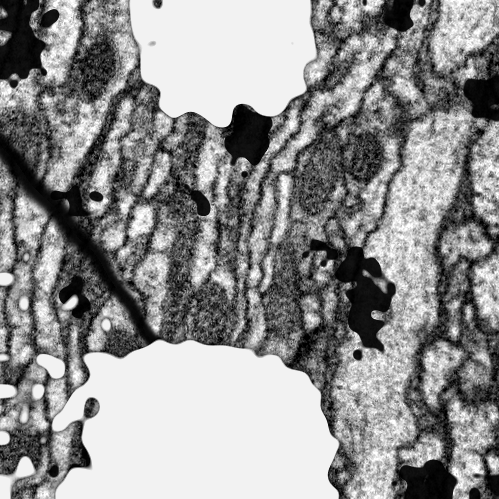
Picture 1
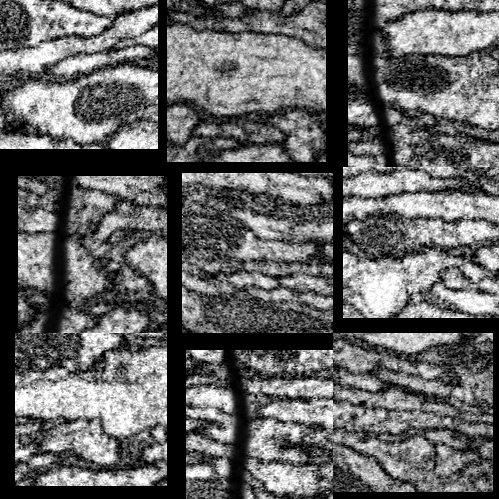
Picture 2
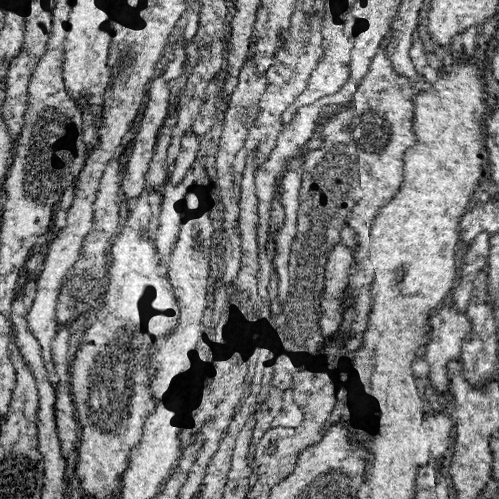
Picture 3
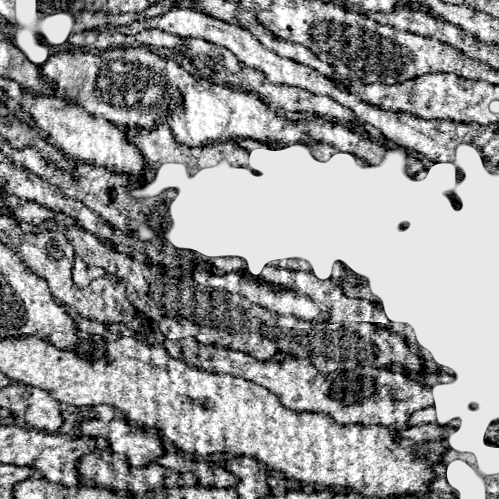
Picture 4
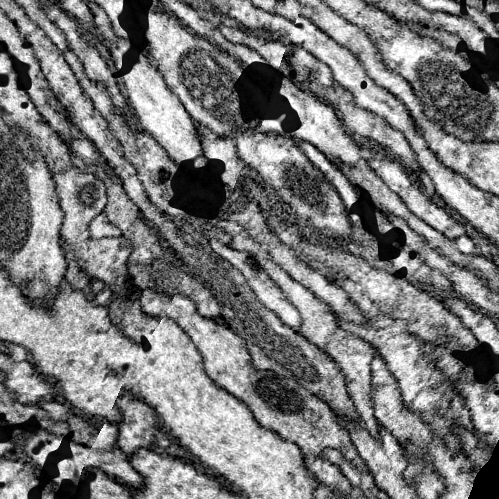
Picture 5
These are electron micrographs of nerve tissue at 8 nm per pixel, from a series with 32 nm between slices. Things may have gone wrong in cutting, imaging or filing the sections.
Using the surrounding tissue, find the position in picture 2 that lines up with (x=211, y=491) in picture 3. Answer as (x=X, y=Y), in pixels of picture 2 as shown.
(x=379, y=396)

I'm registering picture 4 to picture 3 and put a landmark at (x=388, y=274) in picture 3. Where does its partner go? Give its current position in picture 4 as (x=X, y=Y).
(x=204, y=393)

